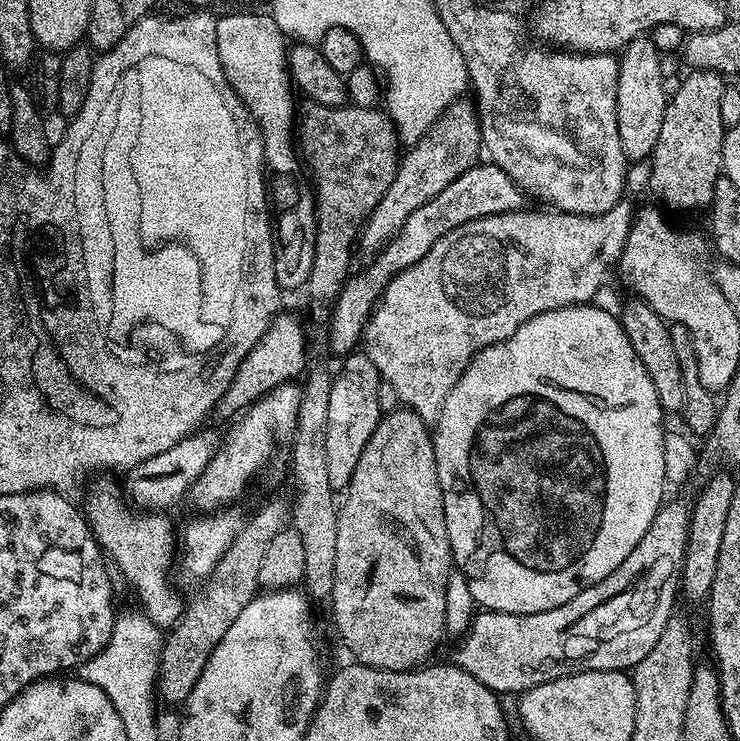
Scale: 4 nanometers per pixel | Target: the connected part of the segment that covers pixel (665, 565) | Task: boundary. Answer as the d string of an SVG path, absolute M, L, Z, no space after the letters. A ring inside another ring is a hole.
M661 510L656 513L654 522L650 522L650 530L646 530L646 534L642 534L642 542L638 542L638 546L634 546L634 550L630 550L630 558L626 558L626 562L622 562L622 566L618 566L618 570L614 570L606 578L602 578L602 582L598 582L594 586L590 586L586 590L582 590L582 594L574 594L574 598L570 598L570 602L562 602L562 606L554 606L554 610L546 610L538 614L506 614L505 612L490 612L487 610L477 611L472 617L472 627L468 629L463 637L464 645L460 648L460 653L454 656L455 663L459 664L462 670L466 670L470 674L474 674L474 678L478 678L478 682L482 682L491 692L497 694L505 694L504 692L516 692L515 694L523 694L530 691L534 686L542 686L546 682L554 682L558 678L566 678L573 676L579 672L623 672L635 668L638 662L642 662L642 658L646 658L646 654L650 654L650 650L654 650L654 642L658 642L658 637L662 634L662 630L666 626L666 622L674 615L672 608L676 604L676 596L678 600L678 577L681 575L684 567L684 551L688 545L688 516L682 514L679 516L676 512L667 512ZM620 574L626 580L636 580L636 582L652 582L652 592L654 592L654 602L658 600L658 604L652 604L652 628L638 628L632 630L632 634L628 636L628 640L620 640L618 636L618 644L608 644L608 646L598 646L592 652L588 652L588 646L562 646L566 642L564 630L578 620L582 614L586 614L590 608L594 608L598 602L602 602L604 598L616 594L622 588L622 580ZM620 650L626 652L626 656L620 656Z

